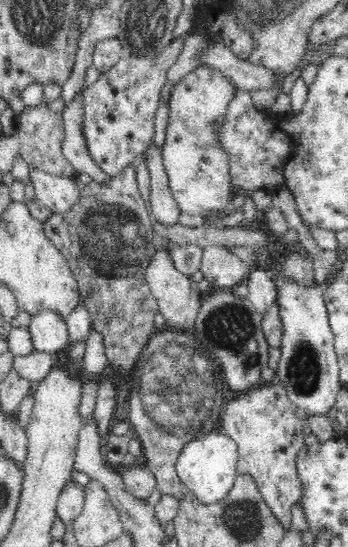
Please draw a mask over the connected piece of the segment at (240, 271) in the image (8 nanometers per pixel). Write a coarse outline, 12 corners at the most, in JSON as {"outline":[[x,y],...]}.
{"outline":[[222,245],[203,248],[201,271],[229,289],[251,272]]}

